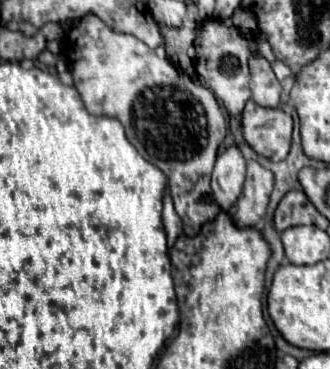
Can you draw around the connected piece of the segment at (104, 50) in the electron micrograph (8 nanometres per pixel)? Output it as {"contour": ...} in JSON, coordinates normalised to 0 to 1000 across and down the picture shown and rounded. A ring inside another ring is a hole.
{"contour":[[[288,43],[245,49],[245,65],[209,87],[191,146],[215,173],[221,222],[258,293],[276,309],[318,309],[355,320],[373,336],[379,363],[391,385],[415,401],[415,412],[512,477],[512,520],[530,547],[530,569],[555,596],[555,623],[567,640],[591,640],[603,618],[621,602],[645,596],[670,569],[645,537],[633,542],[633,553],[621,542],[621,531],[645,526],[633,504],[633,477],[645,466],[658,401],[688,358],[682,320],[652,271],[652,255],[633,238],[591,228],[573,201],[542,195],[512,163],[476,157],[470,136],[445,130],[445,119],[433,119],[403,92],[342,87]]]}

